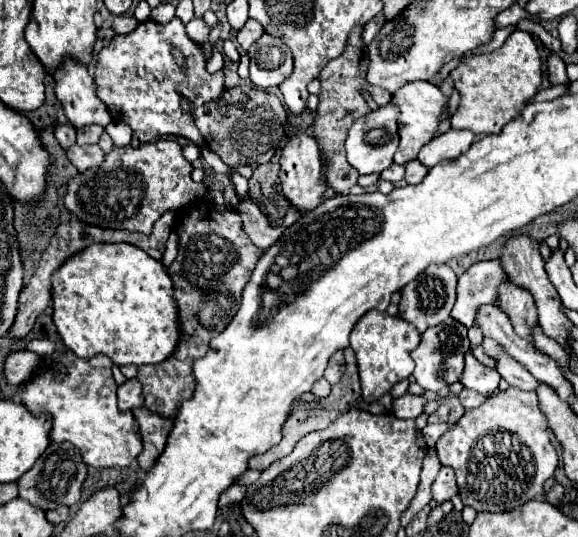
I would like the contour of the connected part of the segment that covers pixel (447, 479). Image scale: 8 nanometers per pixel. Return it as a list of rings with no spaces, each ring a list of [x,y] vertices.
[[[442,467],[436,481],[432,483],[432,497],[438,503],[448,501],[450,497],[458,495],[458,485],[456,485],[456,475],[452,467]]]

